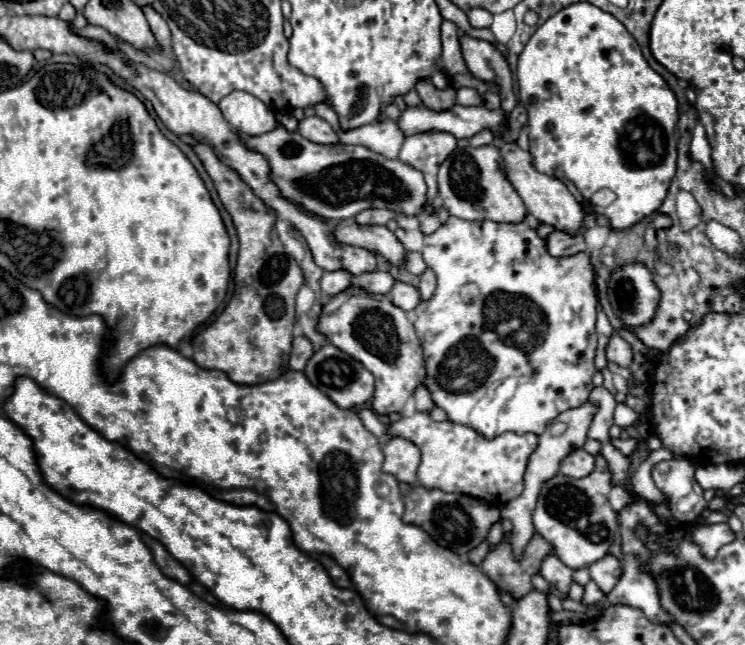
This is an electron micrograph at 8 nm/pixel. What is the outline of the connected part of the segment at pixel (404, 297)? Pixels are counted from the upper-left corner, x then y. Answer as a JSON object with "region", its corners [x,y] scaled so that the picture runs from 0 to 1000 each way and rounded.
{"region":[[[532,436],[529,445],[526,445],[526,451],[523,451],[523,464],[537,479],[553,482],[564,470],[564,454],[558,451],[558,445],[553,445],[548,439],[540,439],[540,436]]]}

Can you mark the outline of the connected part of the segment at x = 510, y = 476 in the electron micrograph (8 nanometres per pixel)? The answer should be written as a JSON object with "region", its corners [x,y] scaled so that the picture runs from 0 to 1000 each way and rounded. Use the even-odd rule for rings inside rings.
{"region":[[[556,640],[521,659],[521,674],[553,684],[564,702],[566,718],[561,724],[561,749],[572,758],[593,758],[599,764],[623,764],[647,774],[660,783],[682,780],[703,761],[703,730],[709,709],[722,690],[717,671],[674,671],[663,681],[652,681],[642,668],[607,653],[580,653],[574,640]]]}

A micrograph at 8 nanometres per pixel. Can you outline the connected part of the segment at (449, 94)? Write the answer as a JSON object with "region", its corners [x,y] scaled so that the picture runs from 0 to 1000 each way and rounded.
{"region":[[[569,122],[569,129],[558,132],[558,141],[564,144],[569,163],[580,172],[601,172],[612,160],[612,138],[607,132],[601,132],[596,141],[588,141],[577,122]]]}

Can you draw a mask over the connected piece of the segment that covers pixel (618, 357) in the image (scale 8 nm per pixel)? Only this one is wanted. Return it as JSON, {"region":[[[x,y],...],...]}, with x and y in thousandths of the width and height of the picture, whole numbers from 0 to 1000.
{"region":[[[821,519],[816,529],[813,553],[816,553],[816,560],[824,560],[832,569],[846,569],[848,557],[851,557],[851,541],[832,519]]]}

